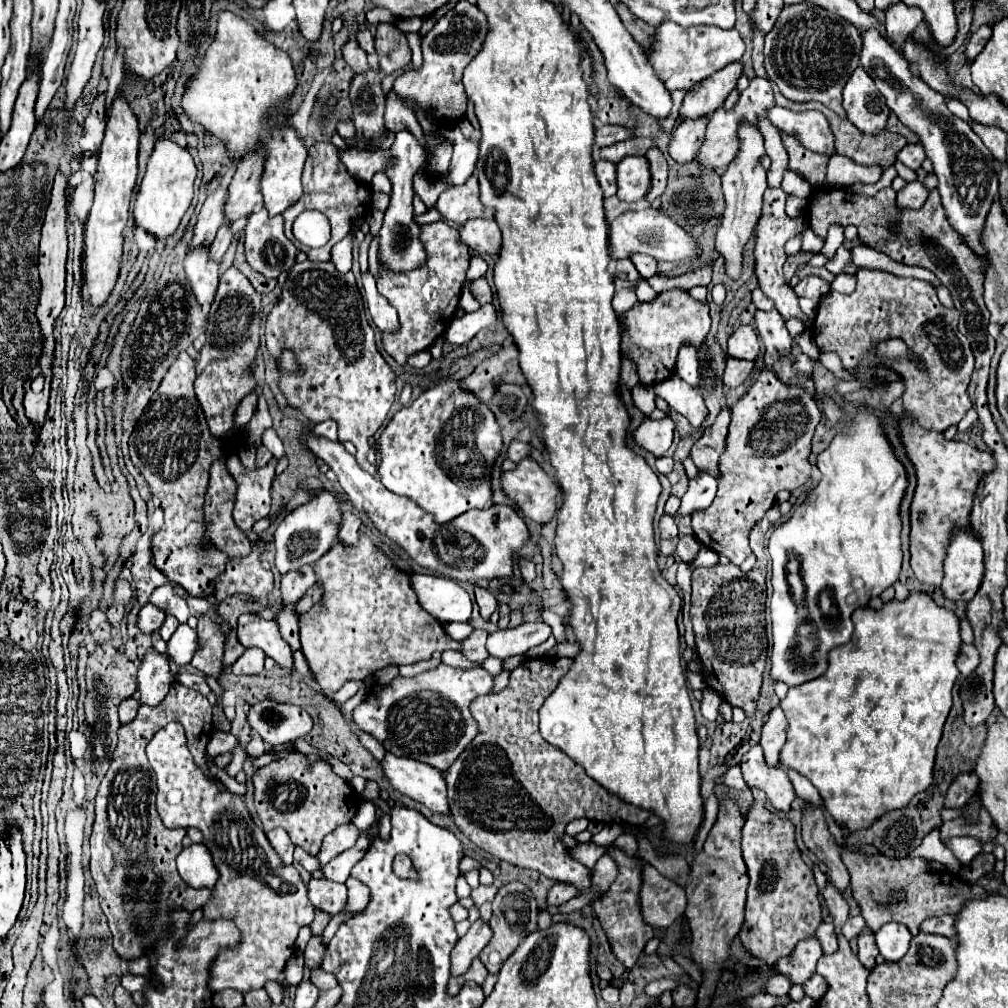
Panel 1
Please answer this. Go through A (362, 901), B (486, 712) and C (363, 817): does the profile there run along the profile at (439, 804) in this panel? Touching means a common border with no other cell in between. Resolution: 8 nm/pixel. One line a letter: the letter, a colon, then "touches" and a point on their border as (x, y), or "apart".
A: apart
B: touches (447, 793)
C: apart

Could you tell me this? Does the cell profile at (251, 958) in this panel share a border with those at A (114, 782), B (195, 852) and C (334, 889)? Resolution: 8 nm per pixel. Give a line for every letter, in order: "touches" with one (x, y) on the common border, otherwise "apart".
A: touches (154, 772)
B: touches (213, 863)
C: touches (309, 898)

